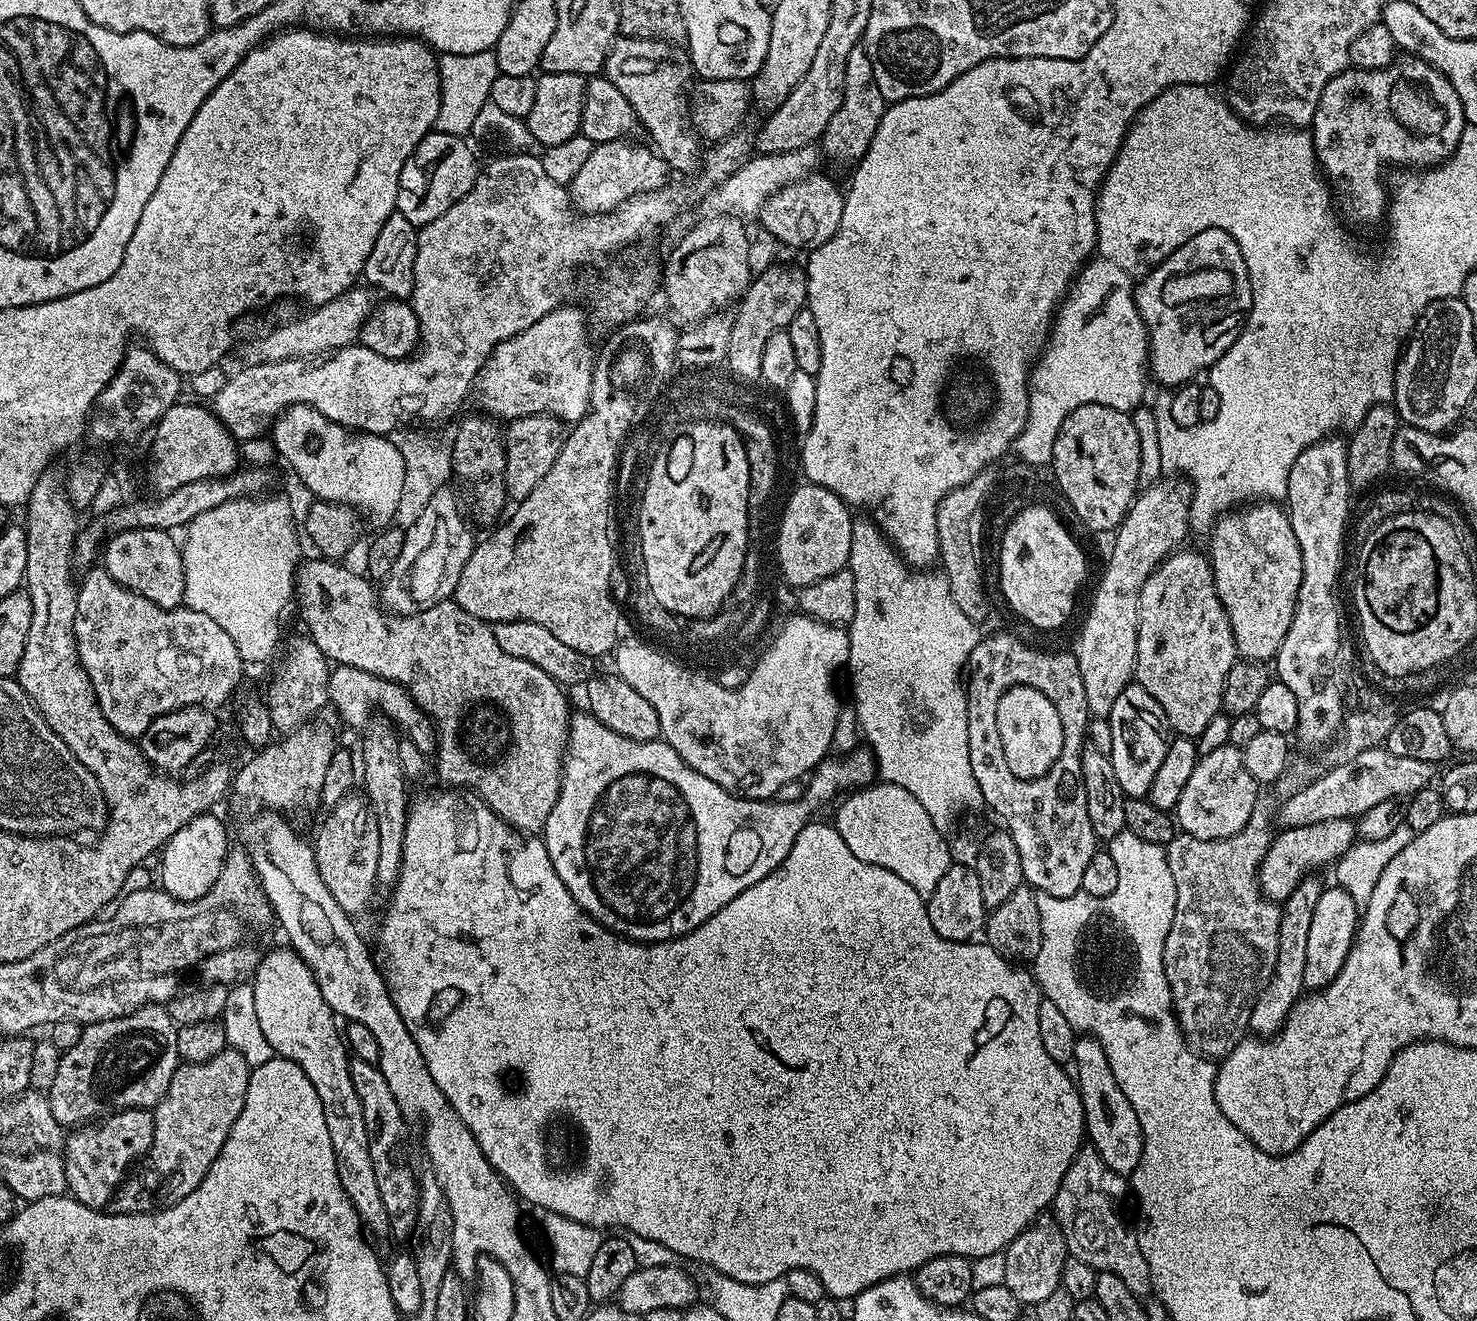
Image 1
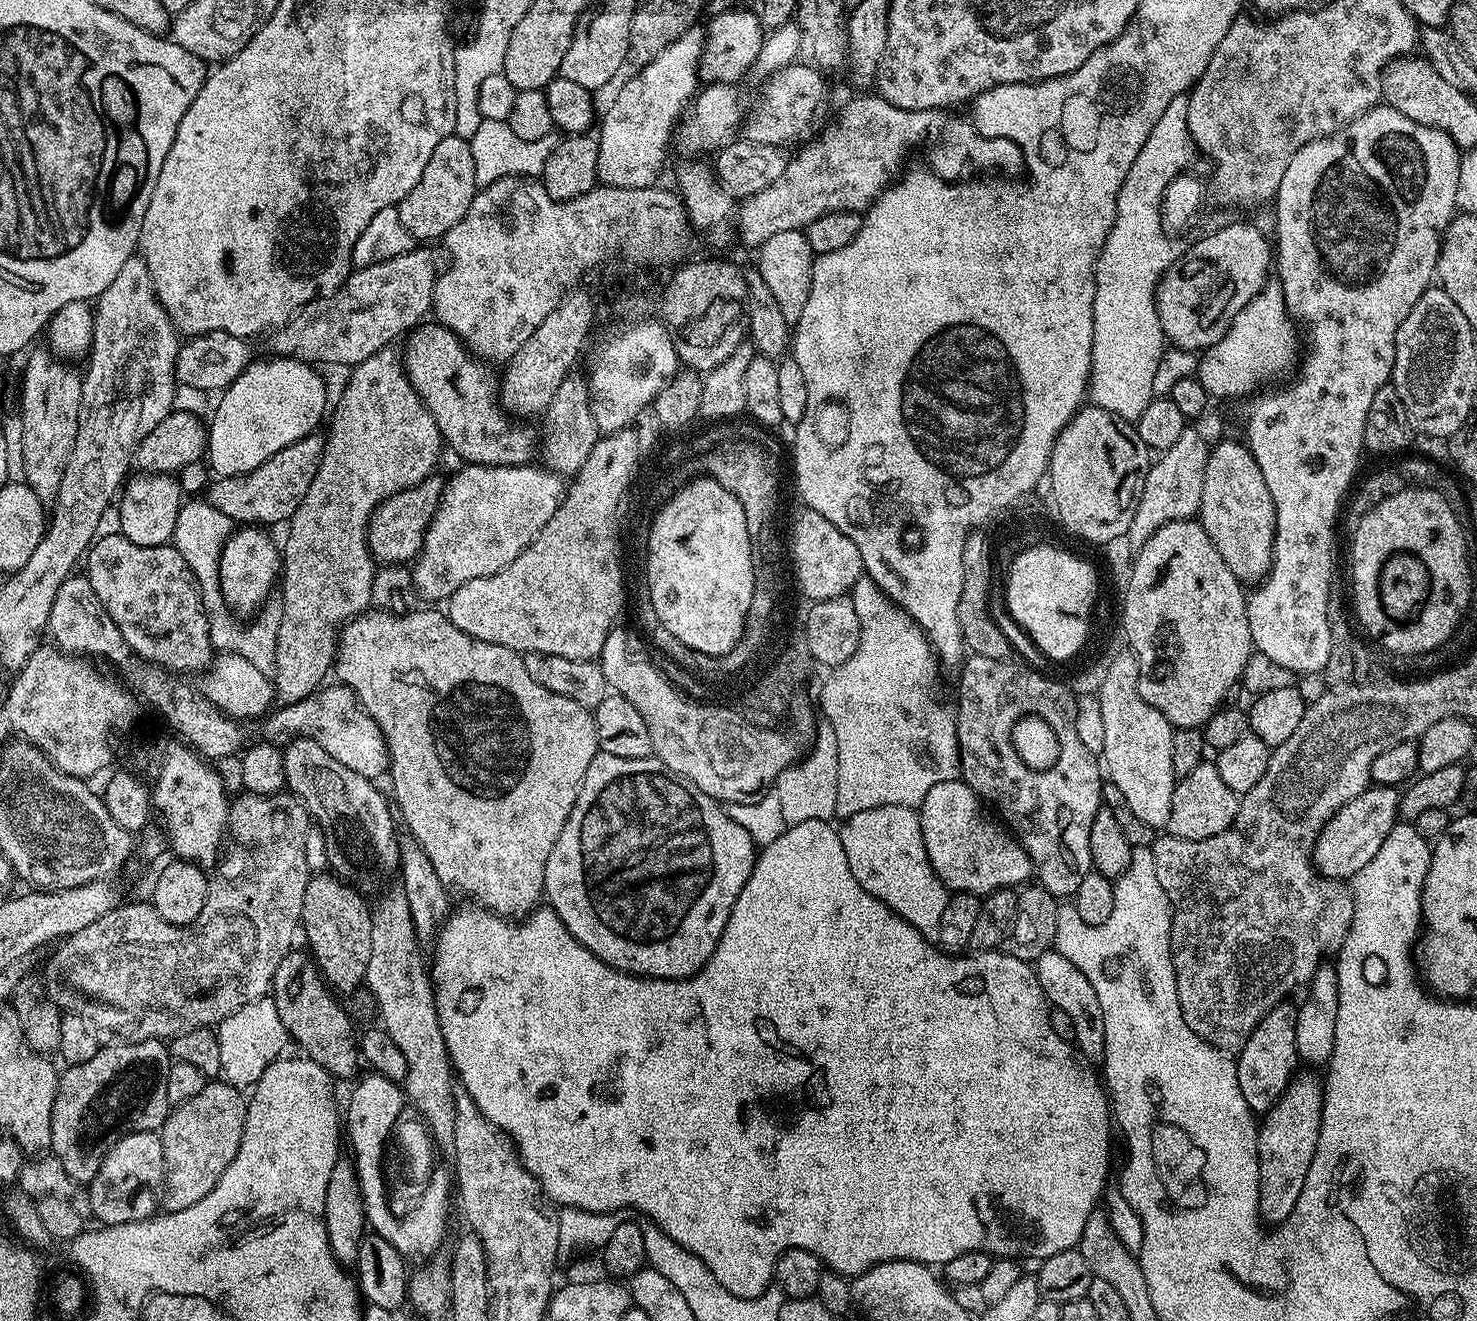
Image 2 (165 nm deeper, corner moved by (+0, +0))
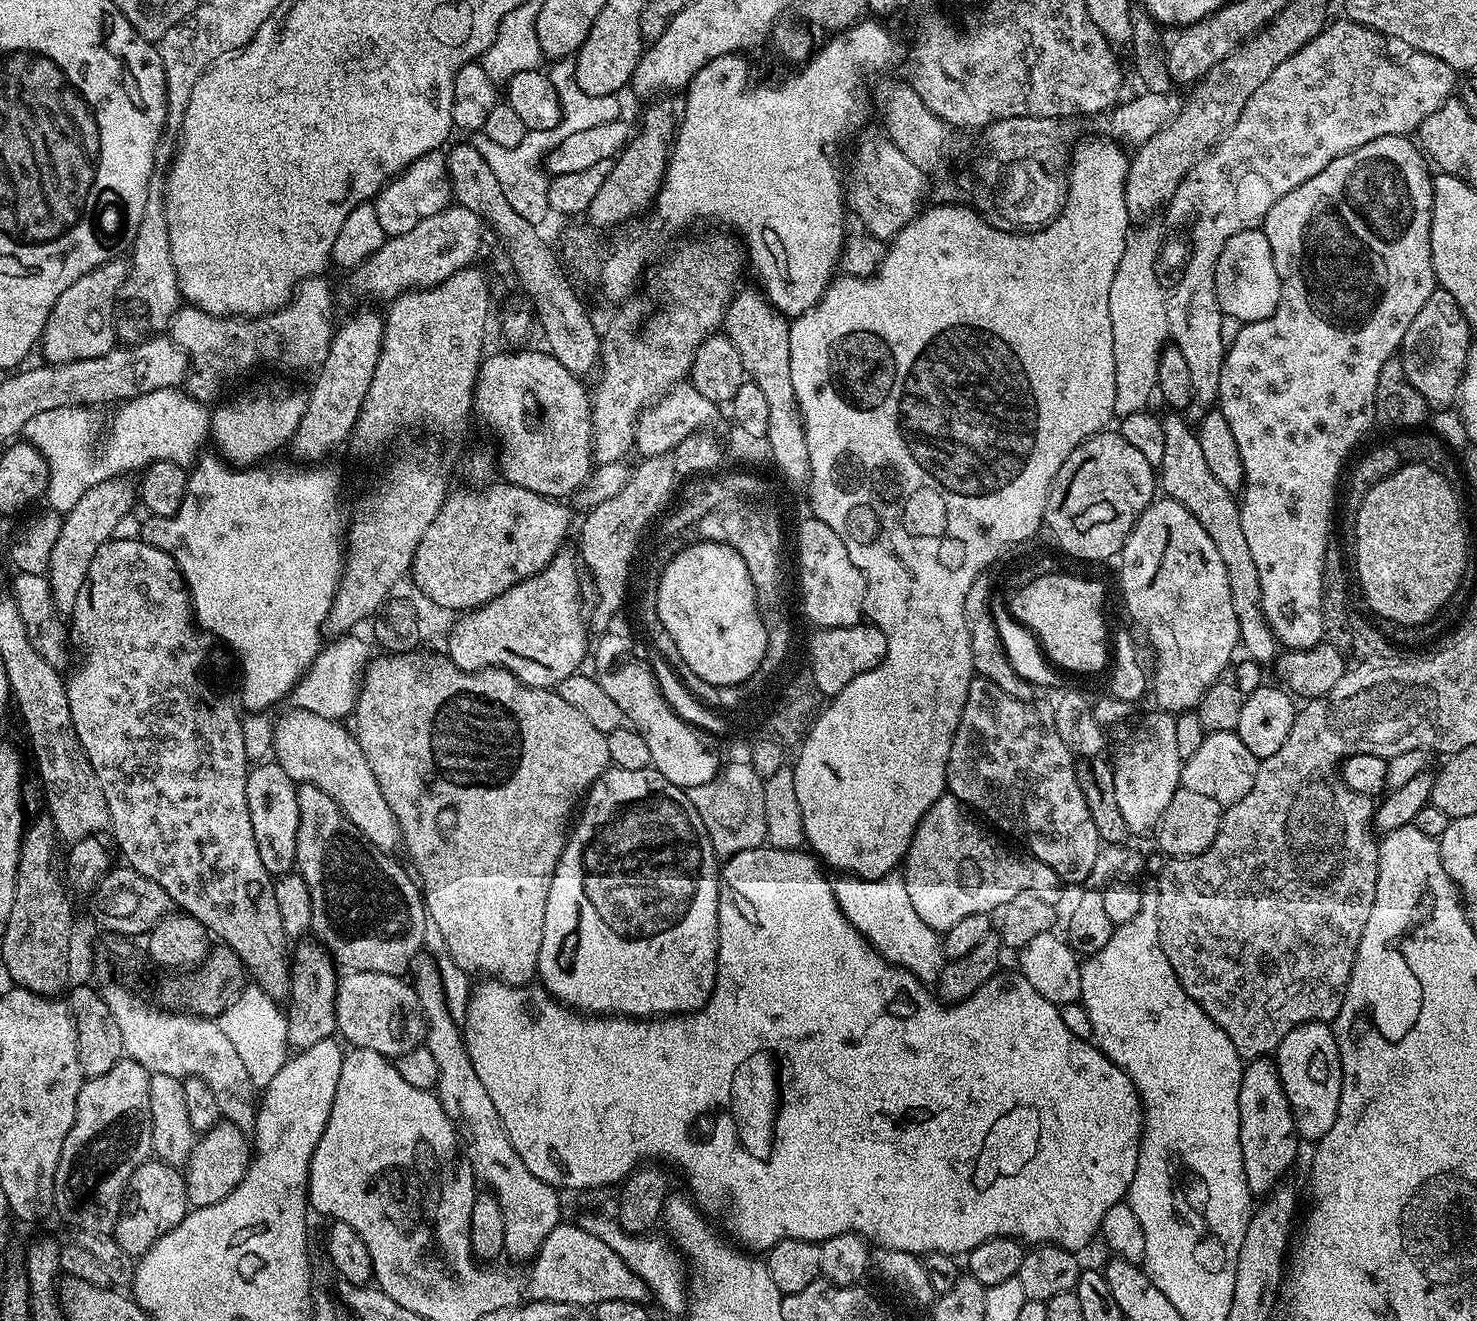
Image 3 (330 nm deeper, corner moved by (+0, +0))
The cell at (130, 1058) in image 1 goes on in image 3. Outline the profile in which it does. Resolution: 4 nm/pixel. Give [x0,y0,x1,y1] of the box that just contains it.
[54,1059,152,1234]

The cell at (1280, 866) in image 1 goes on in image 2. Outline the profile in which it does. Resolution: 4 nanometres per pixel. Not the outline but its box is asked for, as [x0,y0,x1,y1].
[1312,786,1400,882]

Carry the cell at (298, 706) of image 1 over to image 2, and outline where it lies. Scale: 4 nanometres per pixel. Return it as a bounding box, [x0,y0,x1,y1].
[282,738,400,878]

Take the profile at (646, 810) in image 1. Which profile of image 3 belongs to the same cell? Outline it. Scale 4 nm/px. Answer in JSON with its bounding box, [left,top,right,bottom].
[536,766,722,1018]

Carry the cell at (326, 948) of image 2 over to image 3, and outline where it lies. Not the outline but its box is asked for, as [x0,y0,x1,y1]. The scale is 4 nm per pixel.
[286,938,338,1052]

